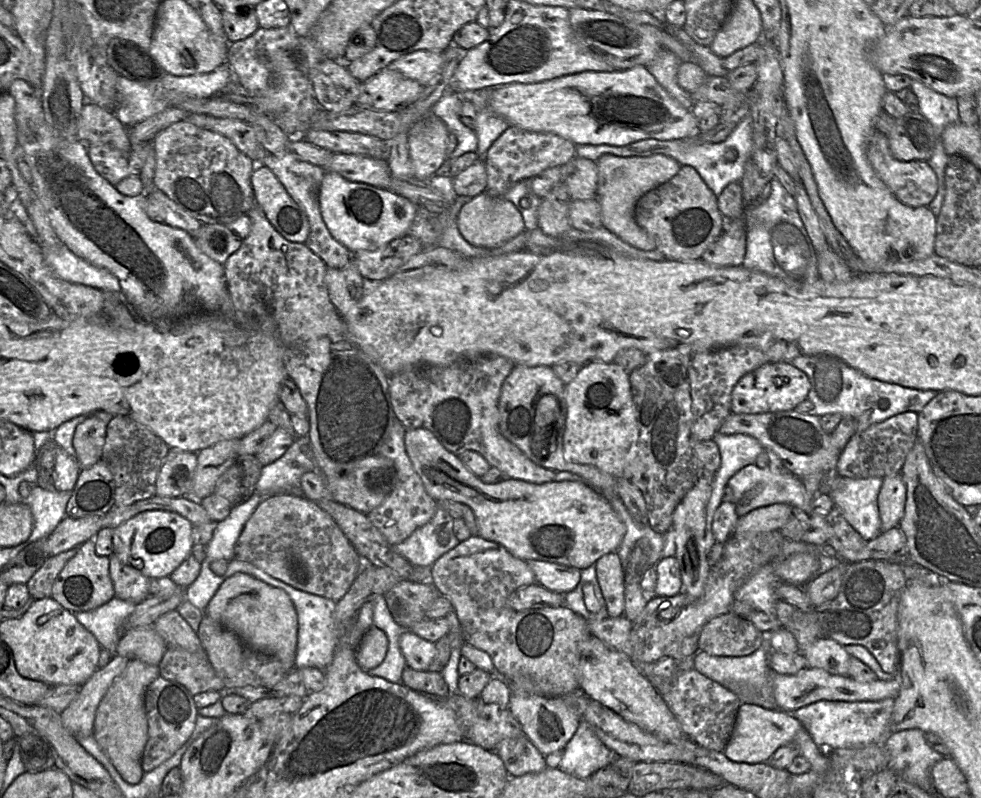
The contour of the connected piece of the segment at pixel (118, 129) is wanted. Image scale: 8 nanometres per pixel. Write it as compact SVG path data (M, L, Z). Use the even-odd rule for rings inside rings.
M86 101L81 111L78 126L78 140L83 142L93 167L97 173L113 186L129 175L141 175L143 166L150 154L152 141L147 144L134 145L129 138L129 127L125 126L114 112L105 110L100 106Z

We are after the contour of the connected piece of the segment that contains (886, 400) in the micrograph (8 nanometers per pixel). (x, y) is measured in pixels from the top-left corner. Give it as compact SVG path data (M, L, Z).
M829 354L803 355L791 362L804 372L810 382L807 399L813 404L813 415L839 414L855 422L856 432L903 412L921 412L936 396L936 390L920 390L872 379Z

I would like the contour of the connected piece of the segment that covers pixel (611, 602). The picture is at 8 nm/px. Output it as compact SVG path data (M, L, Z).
M616 552L595 562L597 581L607 605L609 618L623 616L625 607L624 570Z

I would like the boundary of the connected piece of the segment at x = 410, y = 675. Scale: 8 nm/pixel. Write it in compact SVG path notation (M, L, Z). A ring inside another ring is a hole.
M406 666L401 675L401 683L426 696L435 698L449 696L448 686L440 672L417 671Z

